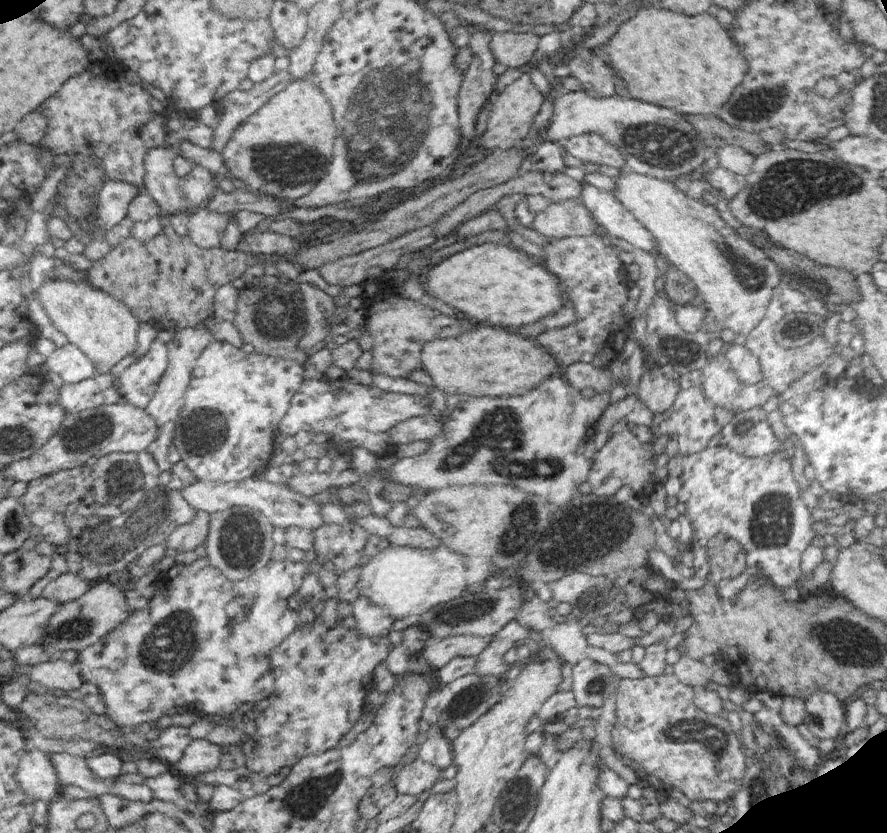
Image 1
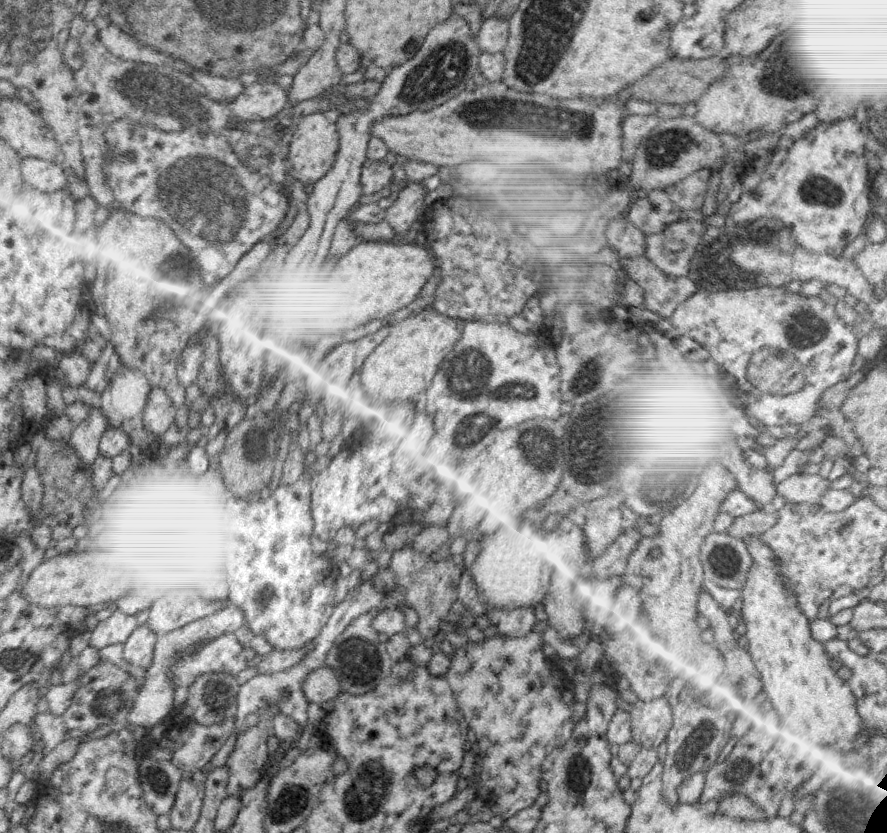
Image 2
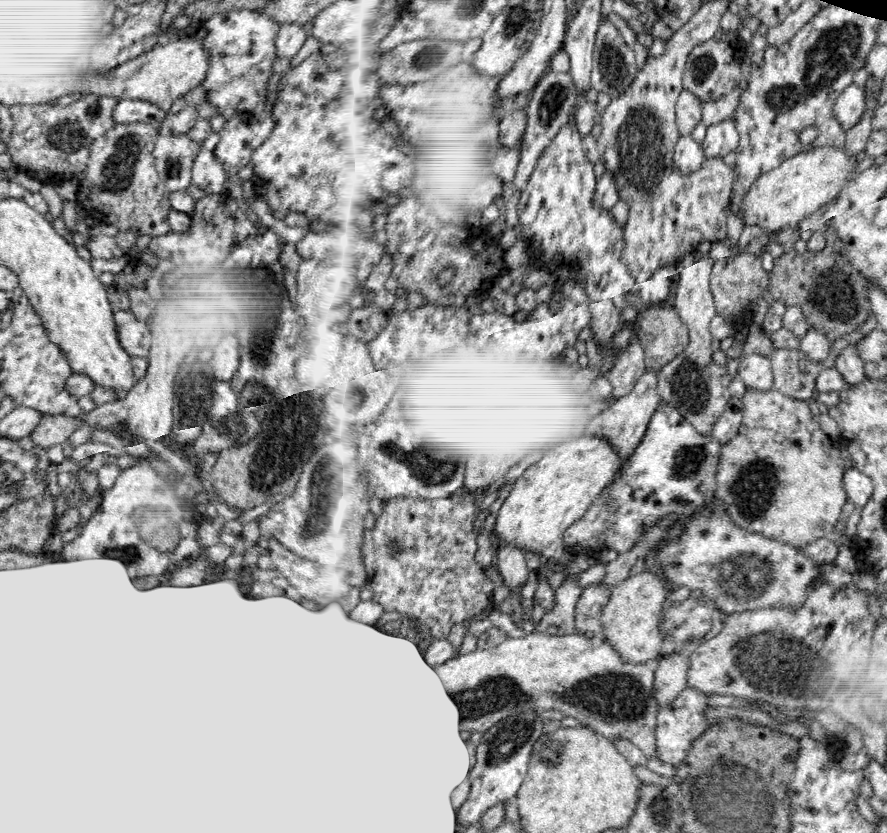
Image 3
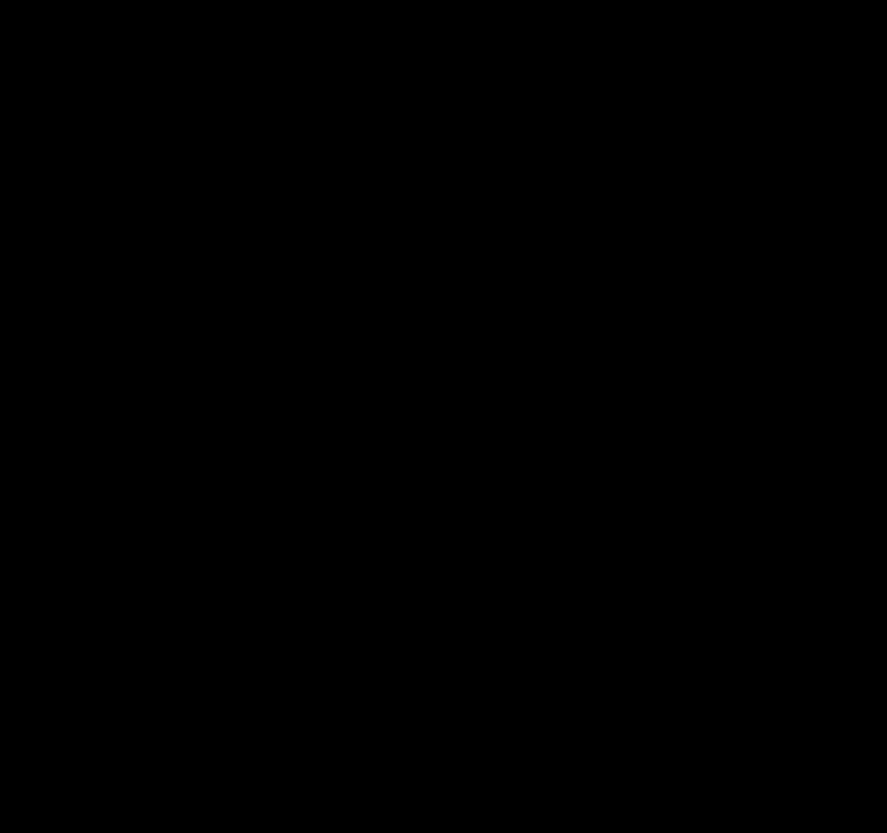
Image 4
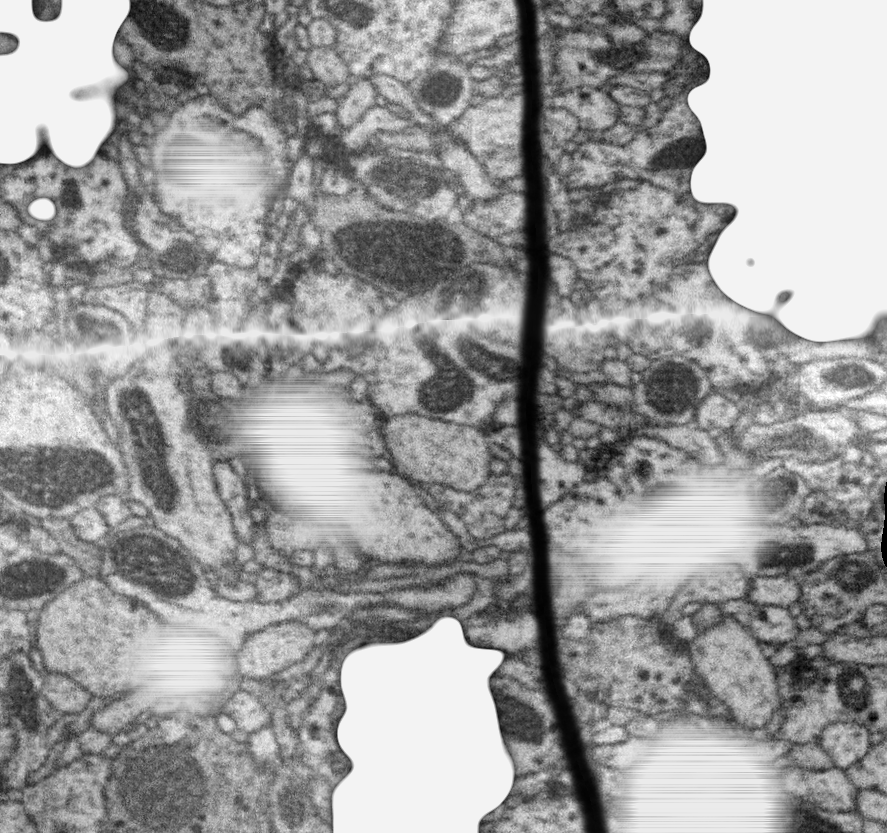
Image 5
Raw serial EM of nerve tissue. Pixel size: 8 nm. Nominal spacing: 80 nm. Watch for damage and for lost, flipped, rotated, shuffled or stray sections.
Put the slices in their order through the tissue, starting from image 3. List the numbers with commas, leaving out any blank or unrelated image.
3, 2, 5, 1

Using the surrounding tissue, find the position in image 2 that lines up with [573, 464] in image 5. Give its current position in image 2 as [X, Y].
[338, 533]

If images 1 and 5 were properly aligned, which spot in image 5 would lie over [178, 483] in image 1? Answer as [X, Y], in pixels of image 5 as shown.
[713, 466]

